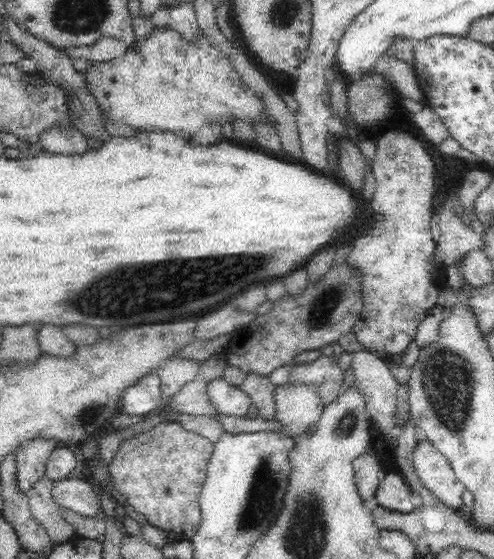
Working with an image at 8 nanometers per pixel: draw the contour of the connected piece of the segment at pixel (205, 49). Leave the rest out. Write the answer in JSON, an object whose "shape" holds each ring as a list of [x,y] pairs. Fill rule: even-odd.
{"shape":[[[170,25],[165,28],[154,27],[150,35],[136,38],[127,47],[124,56],[90,63],[82,76],[90,96],[96,100],[96,110],[100,112],[102,121],[108,120],[114,124],[120,121],[142,131],[180,131],[190,137],[196,135],[198,129],[206,123],[224,125],[242,120],[252,127],[254,124],[270,124],[275,129],[275,121],[267,112],[263,100],[243,82],[230,58],[219,51],[201,29],[198,29],[194,39],[184,39]]]}

